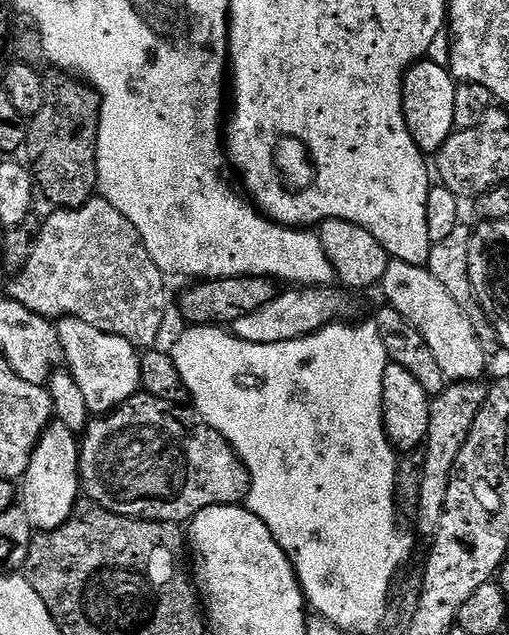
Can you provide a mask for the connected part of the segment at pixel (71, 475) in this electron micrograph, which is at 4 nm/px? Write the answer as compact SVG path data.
M58 421L52 422L40 436L19 489L20 504L36 532L57 529L75 514L81 499L80 446L77 435Z

